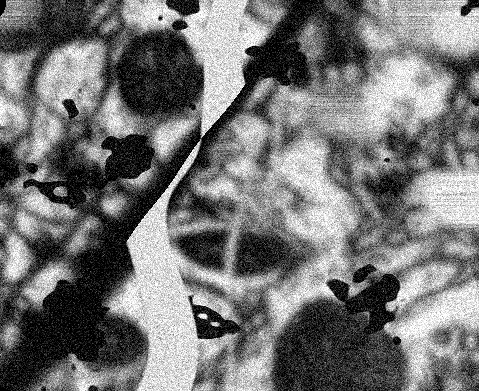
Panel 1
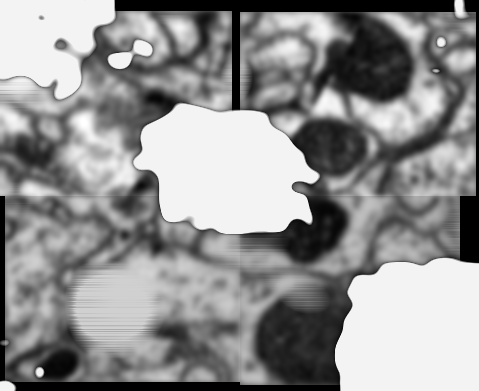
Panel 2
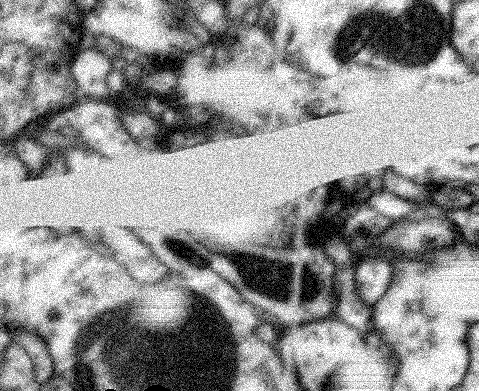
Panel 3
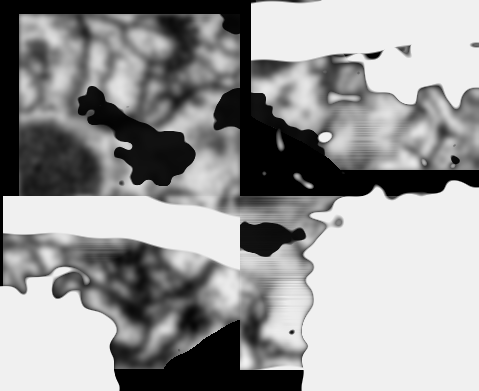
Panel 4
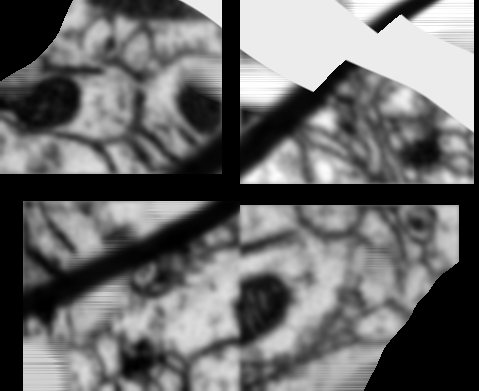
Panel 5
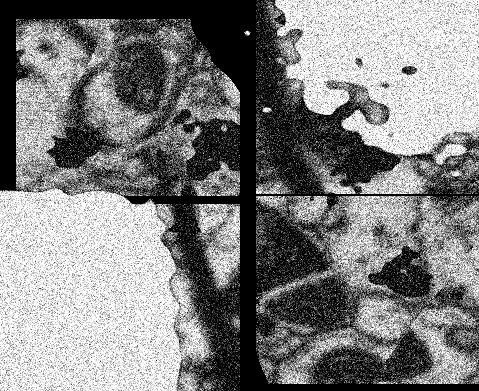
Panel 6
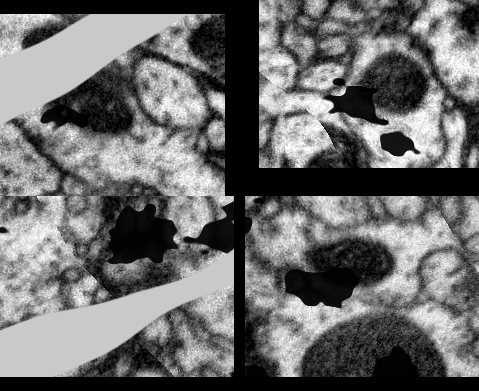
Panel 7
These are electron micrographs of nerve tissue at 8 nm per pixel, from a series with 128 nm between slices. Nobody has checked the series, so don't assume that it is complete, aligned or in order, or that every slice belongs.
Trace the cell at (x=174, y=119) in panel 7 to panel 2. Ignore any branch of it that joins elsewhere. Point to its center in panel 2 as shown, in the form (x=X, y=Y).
(x=135, y=31)

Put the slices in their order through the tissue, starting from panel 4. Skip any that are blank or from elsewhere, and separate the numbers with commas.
4, 1, 3, 5, 7, 2, 6

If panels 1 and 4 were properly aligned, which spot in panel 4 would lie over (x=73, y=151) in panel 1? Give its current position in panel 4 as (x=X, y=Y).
(x=148, y=274)

